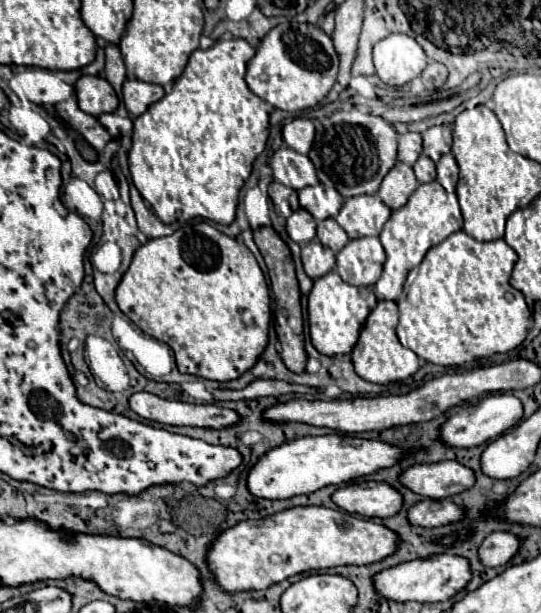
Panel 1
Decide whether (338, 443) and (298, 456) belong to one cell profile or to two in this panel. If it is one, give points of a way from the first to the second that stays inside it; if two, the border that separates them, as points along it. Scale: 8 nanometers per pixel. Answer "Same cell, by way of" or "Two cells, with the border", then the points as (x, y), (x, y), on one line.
Same cell, by way of (319, 452)

